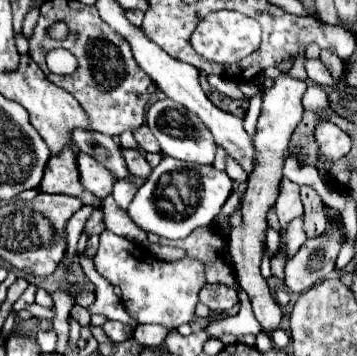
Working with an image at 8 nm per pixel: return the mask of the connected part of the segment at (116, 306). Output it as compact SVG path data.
M85 252L79 254L79 262L81 262L81 268L85 272L85 276L97 286L95 294L95 302L89 306L89 312L91 314L103 314L107 316L109 320L119 320L123 324L129 324L129 326L137 326L137 322L125 312L125 306L121 304L121 298L115 296L113 292L113 286L109 284L109 280L105 280L95 268L93 268L93 258L89 258Z

